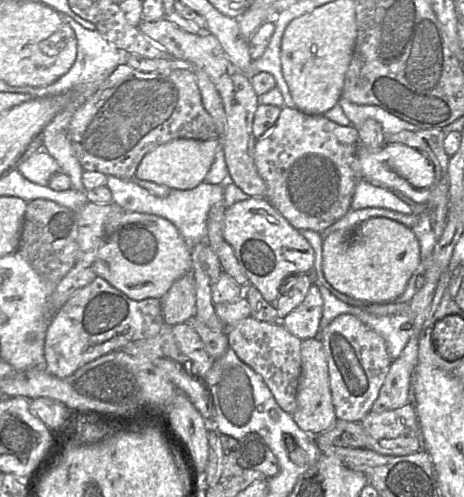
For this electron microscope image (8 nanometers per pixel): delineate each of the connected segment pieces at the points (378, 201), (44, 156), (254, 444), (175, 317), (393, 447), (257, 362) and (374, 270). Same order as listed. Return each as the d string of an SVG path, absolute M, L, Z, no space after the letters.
M361 179L355 187L351 209L358 210L368 207L385 208L403 214L414 213L413 208L391 190Z
M42 149L23 157L17 164L17 170L29 181L48 186L52 175L61 171L61 168L58 162Z
M251 432L238 440L238 464L246 469L263 473L266 478L279 472L279 465L264 439L256 432Z
M192 270L173 283L161 299L165 324L187 322L196 314L195 279Z
M411 403L394 410L369 411L360 423L367 435L366 449L390 456L405 456L420 451L419 420Z
M249 316L227 328L229 347L238 358L259 374L279 406L287 413L296 409L296 395L301 373L301 339L282 324L264 322Z
M372 217L329 234L323 241L326 280L339 292L369 303L398 298L420 264L419 241L411 228L385 217Z

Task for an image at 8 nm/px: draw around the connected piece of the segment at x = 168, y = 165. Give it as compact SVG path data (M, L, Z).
M178 138L159 145L148 152L137 167L135 177L140 180L152 181L171 189L193 189L204 181L215 158L219 139L196 140Z

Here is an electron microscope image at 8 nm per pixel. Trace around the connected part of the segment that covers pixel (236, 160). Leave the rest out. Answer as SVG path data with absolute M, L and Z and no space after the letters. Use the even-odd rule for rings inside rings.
M166 18L157 21L142 20L138 29L152 42L163 48L170 57L187 63L192 69L203 70L218 90L226 115L226 131L222 140L229 179L250 197L265 198L266 184L254 162L256 138L253 135L254 115L259 105L250 77L238 70L228 59L219 41L212 34L191 34Z

